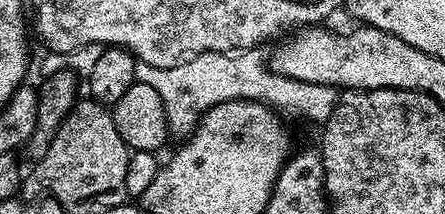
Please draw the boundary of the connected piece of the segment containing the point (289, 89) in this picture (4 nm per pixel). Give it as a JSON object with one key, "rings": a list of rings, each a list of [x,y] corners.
{"rings":[[[209,51],[172,69],[156,69],[138,61],[134,78],[137,82],[152,85],[152,89],[160,93],[164,101],[166,126],[171,136],[189,136],[205,111],[229,99],[253,99],[273,107],[275,112],[287,111],[290,115],[303,115],[317,125],[326,124],[328,117],[332,117],[332,109],[338,104],[339,92],[335,88],[278,75],[270,70],[264,59],[254,54],[258,53]]]}

